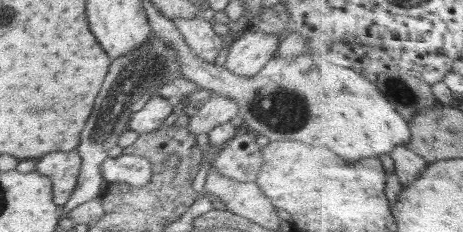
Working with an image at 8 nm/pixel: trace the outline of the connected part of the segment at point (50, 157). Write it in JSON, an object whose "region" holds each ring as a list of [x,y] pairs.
{"region":[[[77,151],[47,153],[37,159],[35,172],[51,180],[55,205],[61,207],[69,201],[79,180],[81,163],[82,159]]]}

